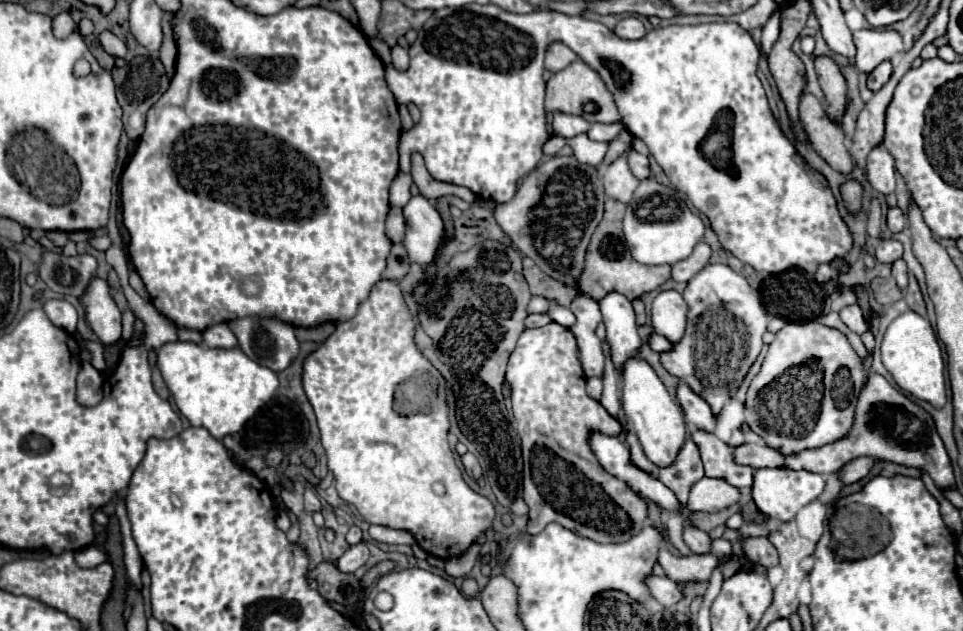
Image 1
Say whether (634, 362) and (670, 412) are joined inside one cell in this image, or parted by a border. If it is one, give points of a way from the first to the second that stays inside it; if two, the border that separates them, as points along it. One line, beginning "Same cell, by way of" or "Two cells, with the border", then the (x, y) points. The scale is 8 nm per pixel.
Same cell, by way of (643, 393)

